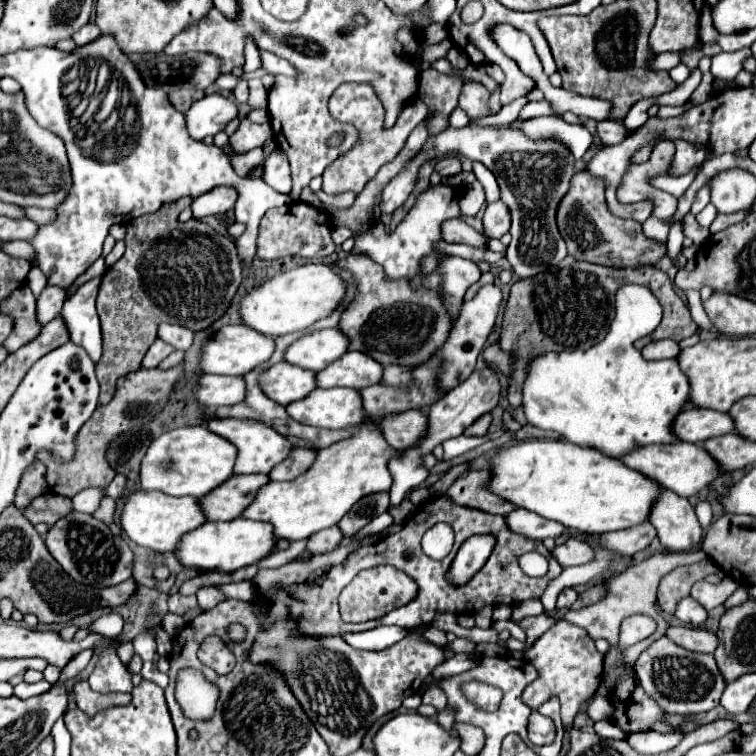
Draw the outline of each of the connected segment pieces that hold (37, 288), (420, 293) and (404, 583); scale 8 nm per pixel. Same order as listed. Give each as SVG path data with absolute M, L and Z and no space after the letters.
M32 267L30 273L28 273L28 279L26 279L26 285L32 289L32 293L38 297L40 291L46 287L46 279L38 273L38 267Z
M364 255L338 259L336 267L350 271L358 287L358 295L344 309L338 323L338 329L350 339L348 349L362 351L380 365L418 365L428 361L446 341L450 317L440 301L440 293L432 293L432 289L412 289L404 277L392 281L384 275L382 265Z
M392 565L364 569L342 591L342 595L340 595L340 613L350 623L362 623L362 621L370 621L370 619L380 619L386 613L406 605L410 599L416 597L416 593L418 593L416 581L412 581L406 573L402 573L400 569L394 569Z

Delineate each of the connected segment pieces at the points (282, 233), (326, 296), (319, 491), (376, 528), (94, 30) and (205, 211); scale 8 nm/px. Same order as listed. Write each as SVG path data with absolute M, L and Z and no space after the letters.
M290 203L286 207L270 209L260 221L260 233L256 241L256 255L260 259L280 259L284 255L298 255L298 257L328 257L334 251L334 243L330 239L330 219L324 211L306 205L306 203Z
M300 265L286 273L256 285L240 301L238 313L244 325L260 331L266 337L278 337L292 331L304 331L314 321L330 315L342 301L346 291L344 281L328 265Z
M360 425L358 433L350 439L320 449L314 465L300 477L286 483L268 481L268 485L262 485L242 517L270 523L276 537L288 541L308 539L312 533L336 525L364 495L388 491L392 477L386 465L396 453L376 427Z
M384 513L384 515L380 515L378 519L372 519L354 539L358 539L358 537L366 537L366 535L370 535L370 533L382 533L382 531L386 531L390 525L392 525L394 521L392 521L392 517L388 515L388 513Z
M88 23L74 35L74 41L76 41L76 45L88 45L88 43L96 41L96 37L100 37L100 35L102 35L102 31L94 23Z
M216 187L204 195L200 195L198 199L194 199L192 203L192 211L196 219L208 217L208 215L224 215L226 211L230 211L236 203L236 191L230 187Z

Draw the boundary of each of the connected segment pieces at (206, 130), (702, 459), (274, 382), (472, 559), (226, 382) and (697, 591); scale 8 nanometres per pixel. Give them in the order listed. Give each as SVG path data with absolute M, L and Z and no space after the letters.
M206 95L200 101L196 101L186 113L186 129L192 139L202 141L208 135L220 133L230 119L234 119L238 113L236 103L222 95Z
M678 441L676 445L646 445L644 449L636 449L636 453L628 453L628 457L620 457L620 461L682 497L696 495L720 475L716 461L708 455L708 451L704 451L700 443Z
M284 361L262 371L258 377L258 385L268 399L280 405L298 401L316 389L312 371L300 369L296 365L288 365Z
M491 534L473 535L468 538L459 548L452 562L452 569L448 571L448 577L464 585L472 577L472 573L480 571L492 553L496 539Z
M202 375L194 387L194 397L198 403L216 409L218 405L234 405L244 401L246 387L242 377L224 375Z
M722 579L718 585L712 585L708 581L698 581L692 589L692 597L704 607L704 609L714 609L718 605L722 605L734 591L736 591L738 583L732 579Z

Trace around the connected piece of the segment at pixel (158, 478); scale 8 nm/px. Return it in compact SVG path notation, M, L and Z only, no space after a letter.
M204 425L172 429L148 447L142 465L140 465L140 481L144 491L162 491L166 495L190 495L204 497L214 487L222 485L230 475L236 461L236 447L228 443L224 437L218 437Z

